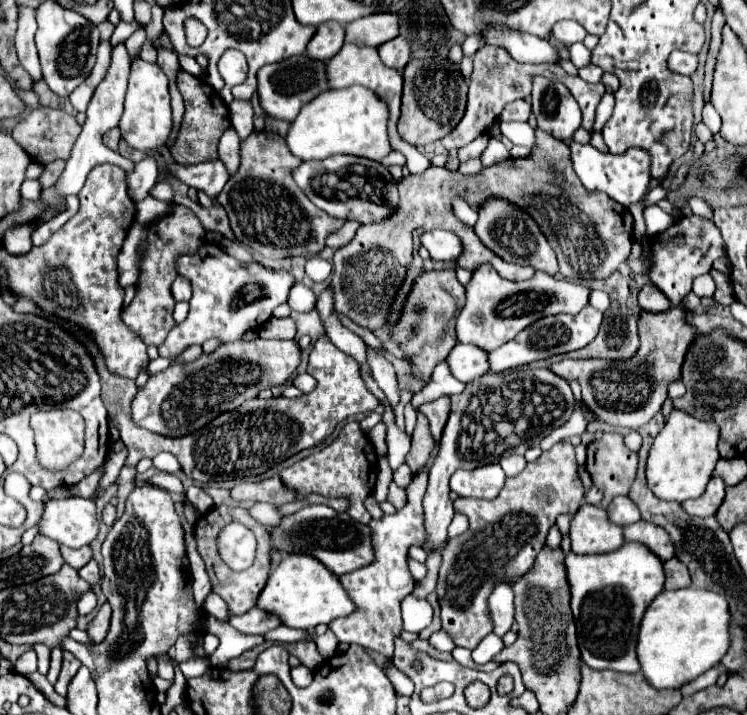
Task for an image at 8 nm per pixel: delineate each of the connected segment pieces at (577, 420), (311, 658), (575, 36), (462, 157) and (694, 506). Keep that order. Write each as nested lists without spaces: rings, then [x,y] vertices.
[[[574,408],[570,422],[566,422],[562,428],[558,428],[556,432],[552,432],[548,438],[543,438],[542,442],[540,442],[542,451],[551,449],[556,442],[562,442],[562,440],[566,440],[566,438],[570,438],[570,436],[580,436],[580,434],[586,430],[588,420],[584,418],[584,414],[582,414],[580,410],[582,410],[582,408]]]
[[[312,632],[312,638],[308,638],[308,640],[302,640],[302,642],[298,642],[298,644],[292,644],[292,654],[296,654],[296,658],[306,666],[306,668],[310,668],[310,670],[316,670],[322,662],[324,662],[324,658],[320,656],[320,652],[318,652],[318,648],[316,648],[316,644],[314,644],[314,632]]]
[[[562,20],[552,28],[552,36],[556,38],[556,42],[560,44],[574,44],[574,42],[582,42],[586,32],[580,24],[576,24],[574,20]]]
[[[482,134],[473,140],[470,144],[466,145],[464,148],[458,150],[459,161],[465,162],[471,158],[480,158],[482,152],[486,149],[490,136],[488,134]]]
[[[714,476],[710,482],[708,482],[708,488],[706,492],[700,496],[700,498],[694,498],[694,500],[688,500],[684,502],[684,510],[692,516],[700,516],[700,518],[706,518],[706,516],[712,516],[716,514],[716,510],[720,508],[722,500],[724,500],[724,494],[726,494],[726,484],[720,476]]]

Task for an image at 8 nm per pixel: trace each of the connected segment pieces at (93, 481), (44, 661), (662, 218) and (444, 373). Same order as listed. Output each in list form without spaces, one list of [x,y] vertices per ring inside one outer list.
[[[96,470],[92,476],[84,478],[80,484],[72,486],[72,494],[76,494],[76,496],[82,496],[82,498],[88,498],[88,496],[92,496],[92,492],[96,490],[98,482],[100,482],[100,470]]]
[[[34,644],[32,648],[38,654],[38,670],[40,670],[40,674],[46,674],[48,664],[50,664],[50,648],[44,646],[44,644]]]
[[[652,204],[644,210],[644,220],[646,220],[650,238],[656,236],[656,232],[662,232],[664,228],[670,228],[670,224],[674,224],[674,218],[670,214],[666,214],[664,210],[660,210],[656,204]]]
[[[442,360],[434,368],[434,374],[432,374],[430,382],[418,394],[414,394],[412,404],[420,406],[424,402],[432,402],[440,396],[450,396],[450,394],[456,394],[456,392],[464,392],[464,384],[452,376],[446,360]]]

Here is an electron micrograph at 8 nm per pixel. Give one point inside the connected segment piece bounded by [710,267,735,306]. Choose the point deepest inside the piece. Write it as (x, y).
(723, 295)

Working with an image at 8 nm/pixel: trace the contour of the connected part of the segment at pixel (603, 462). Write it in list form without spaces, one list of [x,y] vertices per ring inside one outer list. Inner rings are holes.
[[[616,432],[604,434],[600,440],[588,444],[586,470],[592,484],[604,492],[604,508],[608,508],[614,496],[628,494],[636,478],[636,466],[638,454],[626,448],[624,438]]]

